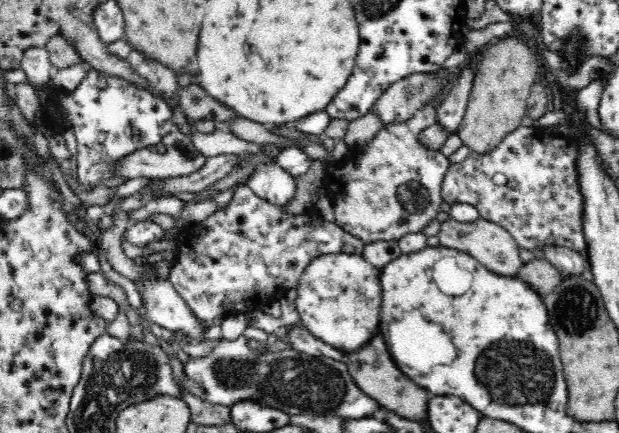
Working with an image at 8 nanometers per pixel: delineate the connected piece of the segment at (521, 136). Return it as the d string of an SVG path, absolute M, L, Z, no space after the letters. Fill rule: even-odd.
M520 125L487 152L471 150L462 161L452 164L440 184L442 200L450 203L466 202L475 206L481 218L503 226L514 238L519 248L533 250L540 257L538 246L557 244L579 253L586 249L582 233L582 195L578 188L576 156L578 147L572 136L558 137L541 126Z

